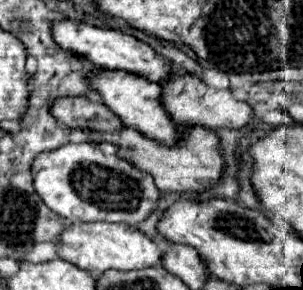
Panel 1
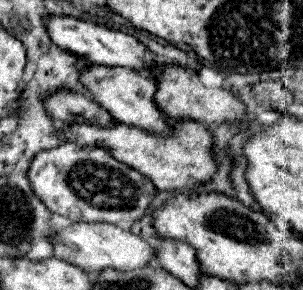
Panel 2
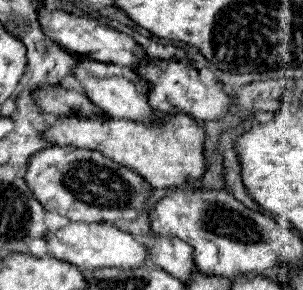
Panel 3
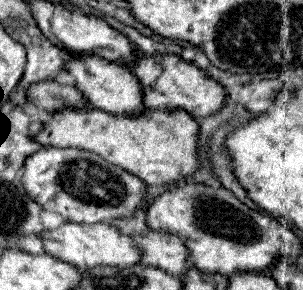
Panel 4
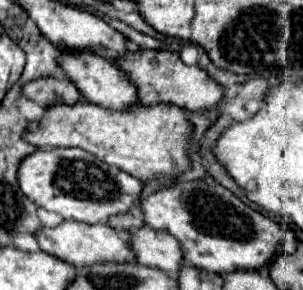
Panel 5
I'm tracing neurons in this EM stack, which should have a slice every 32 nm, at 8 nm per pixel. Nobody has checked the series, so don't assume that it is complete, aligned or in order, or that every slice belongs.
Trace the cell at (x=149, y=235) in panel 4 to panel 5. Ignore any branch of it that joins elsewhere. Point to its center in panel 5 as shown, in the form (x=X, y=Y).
(x=153, y=249)

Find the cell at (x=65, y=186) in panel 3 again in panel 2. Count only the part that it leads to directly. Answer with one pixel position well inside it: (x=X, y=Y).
(x=83, y=184)

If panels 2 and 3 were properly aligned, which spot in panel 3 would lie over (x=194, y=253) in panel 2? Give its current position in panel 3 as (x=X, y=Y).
(x=194, y=253)

